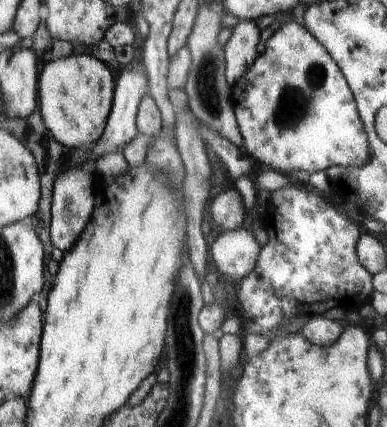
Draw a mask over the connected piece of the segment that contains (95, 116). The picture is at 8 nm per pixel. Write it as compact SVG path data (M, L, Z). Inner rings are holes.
M73 52L44 66L38 82L42 118L56 142L68 148L88 147L104 134L115 91L112 75L111 65L86 53Z

